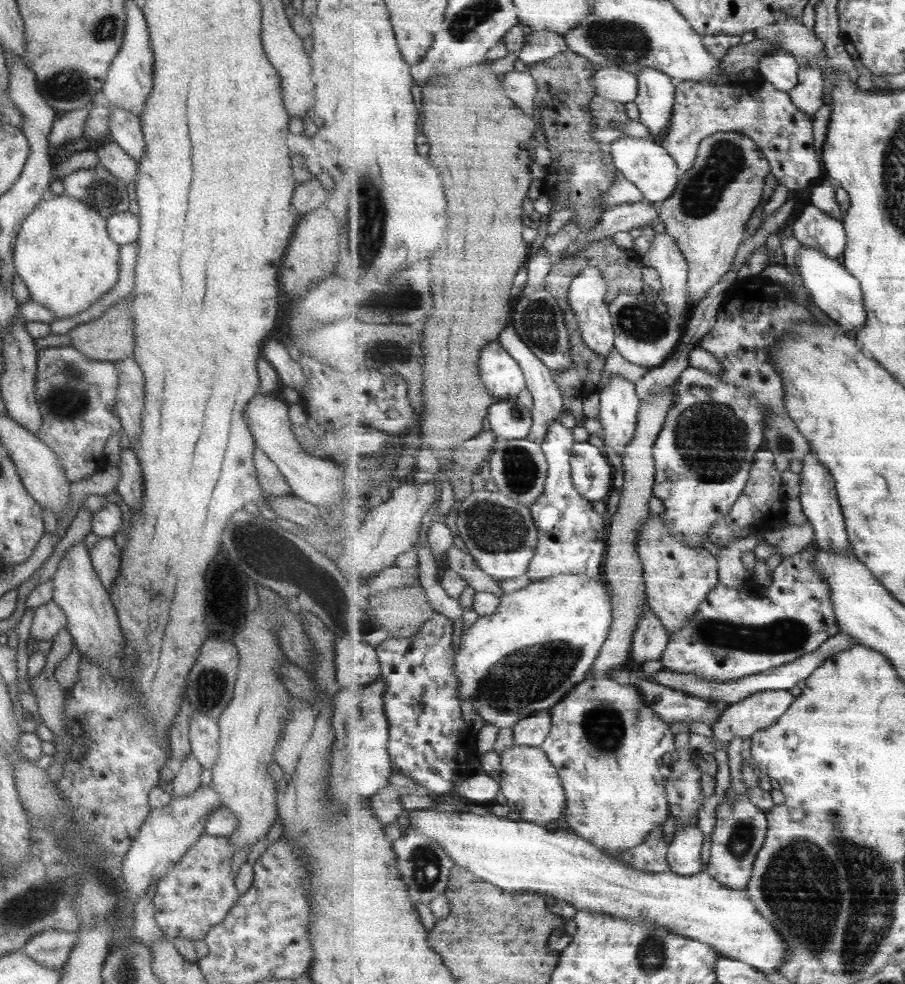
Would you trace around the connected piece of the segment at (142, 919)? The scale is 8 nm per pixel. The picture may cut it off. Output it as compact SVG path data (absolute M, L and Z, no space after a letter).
M146 892L136 896L134 902L134 938L145 944L157 942L159 937L167 937L160 931L154 921L152 900Z

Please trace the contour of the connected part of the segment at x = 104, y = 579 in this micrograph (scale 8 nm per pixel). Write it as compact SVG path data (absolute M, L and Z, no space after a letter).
M101 537L91 549L89 549L90 561L105 590L114 586L115 579L121 566L120 551L111 537Z

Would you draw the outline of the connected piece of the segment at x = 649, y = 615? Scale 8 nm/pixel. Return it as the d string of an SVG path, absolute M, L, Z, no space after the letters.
M649 602L643 605L643 613L633 637L631 667L637 669L645 662L661 661L668 649L670 635L663 620L653 613Z

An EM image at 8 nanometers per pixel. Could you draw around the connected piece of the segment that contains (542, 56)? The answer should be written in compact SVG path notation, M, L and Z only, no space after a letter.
M533 30L526 36L526 44L519 52L519 60L528 67L548 59L556 58L569 50L566 38L549 30Z

